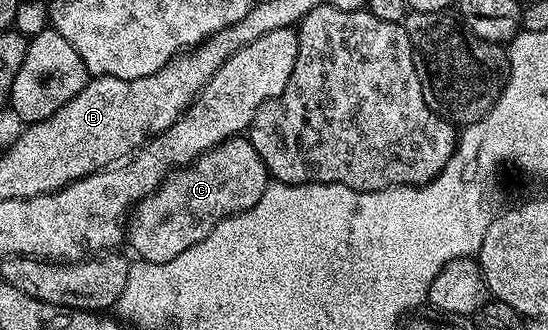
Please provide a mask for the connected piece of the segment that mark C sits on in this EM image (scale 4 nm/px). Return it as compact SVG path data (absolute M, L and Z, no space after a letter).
M248 135L224 140L192 164L174 168L150 196L139 201L127 220L127 244L142 260L152 264L171 262L171 258L207 238L220 220L255 206L270 180L263 158L259 158L259 150L255 150Z

